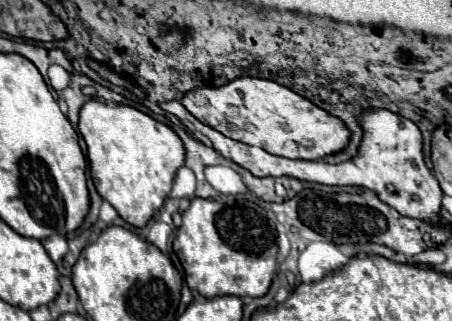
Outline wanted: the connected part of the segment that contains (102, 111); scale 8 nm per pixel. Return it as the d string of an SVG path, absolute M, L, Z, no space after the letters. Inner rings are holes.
M89 100L81 108L79 132L87 144L93 184L119 216L135 228L143 228L165 204L177 168L185 164L181 138L165 124L131 106L107 106Z

